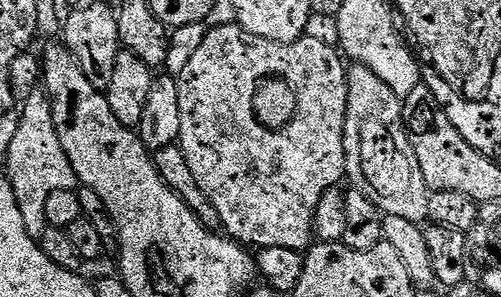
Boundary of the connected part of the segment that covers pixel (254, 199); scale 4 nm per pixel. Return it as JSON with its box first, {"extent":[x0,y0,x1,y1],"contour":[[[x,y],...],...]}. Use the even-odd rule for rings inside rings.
{"extent":[178,23,348,252],"contour":[[[236,23],[214,27],[208,30],[206,41],[202,41],[202,46],[194,53],[194,57],[190,57],[189,64],[186,65],[186,69],[182,69],[178,77],[180,86],[178,103],[181,106],[181,133],[178,146],[182,149],[182,153],[186,153],[186,161],[190,164],[190,170],[194,172],[194,178],[202,188],[202,193],[206,193],[206,197],[210,197],[210,205],[218,209],[218,217],[222,217],[223,230],[237,243],[249,249],[279,245],[282,249],[307,252],[316,239],[318,203],[332,187],[341,186],[348,170],[344,148],[348,109],[348,67],[335,46],[332,48],[330,44],[323,43],[320,39],[308,38],[301,37],[293,43],[279,43],[266,41],[266,37],[258,37]]]}

